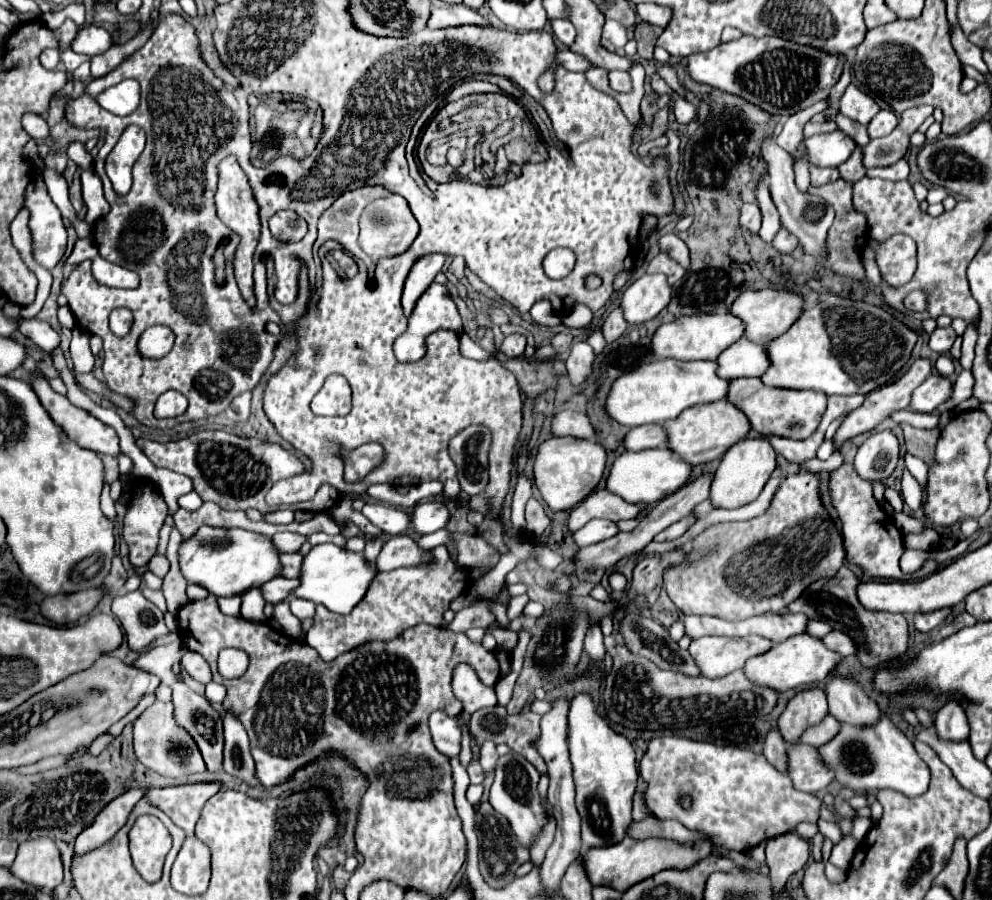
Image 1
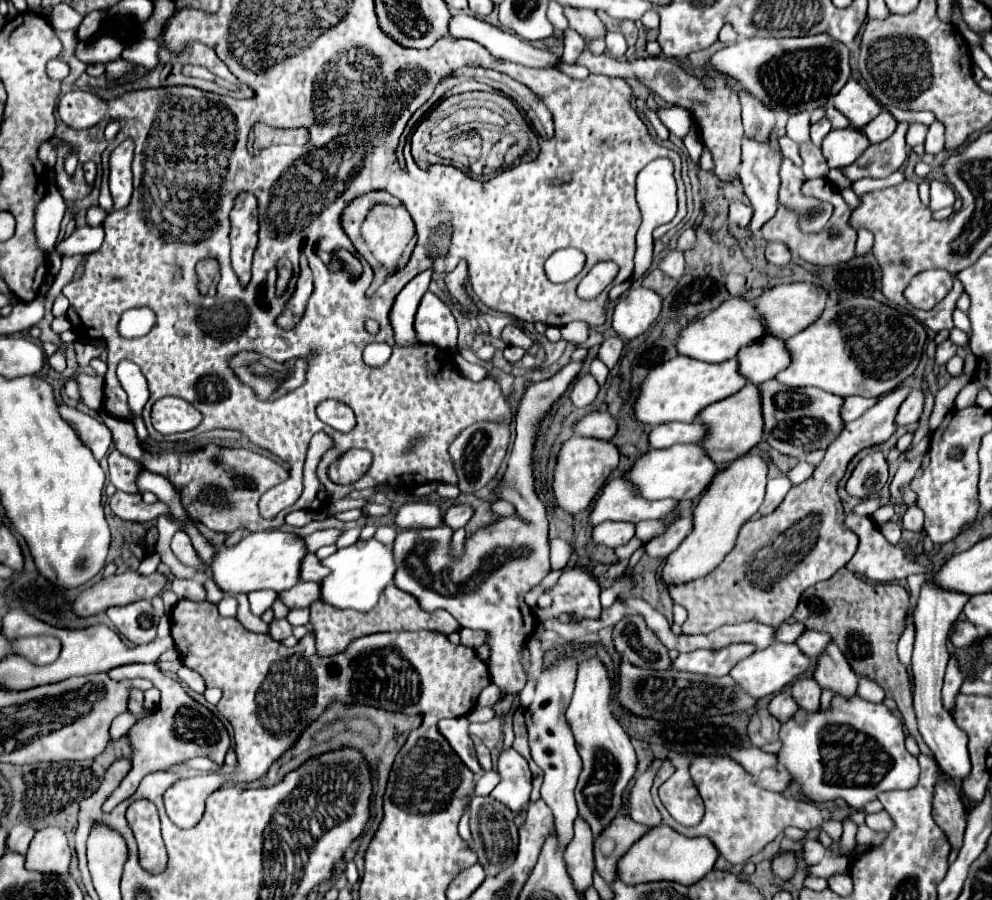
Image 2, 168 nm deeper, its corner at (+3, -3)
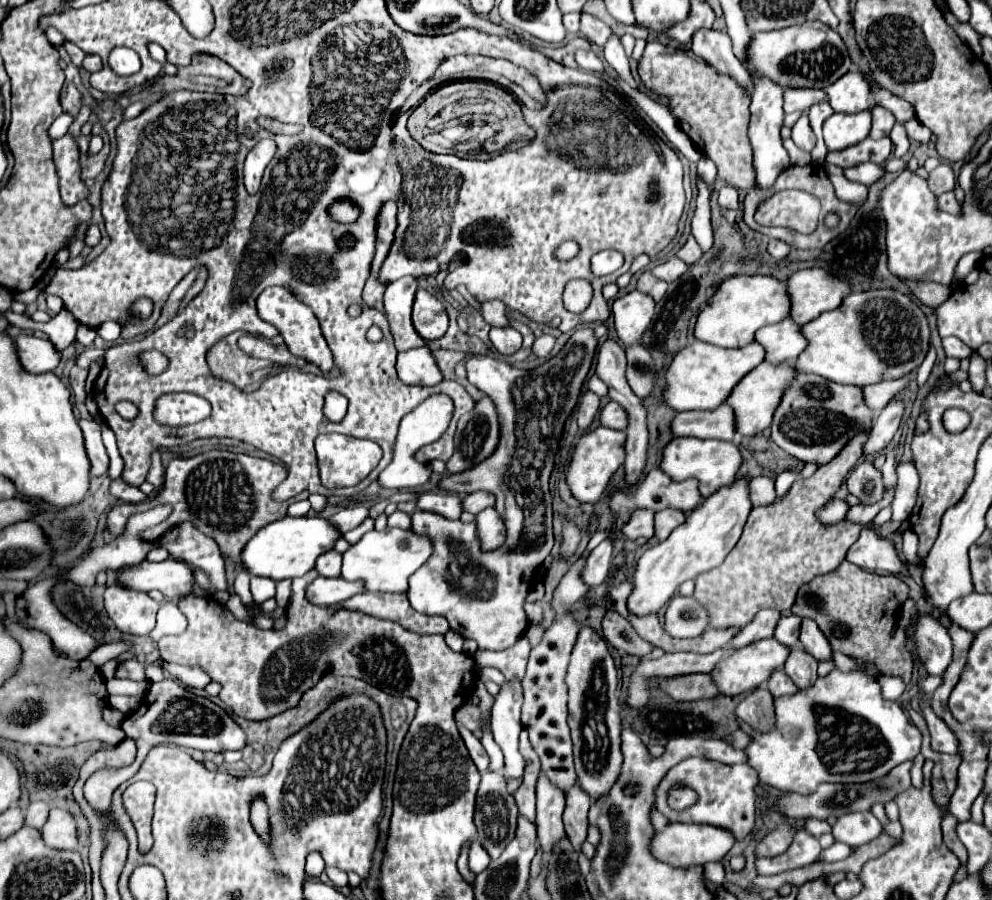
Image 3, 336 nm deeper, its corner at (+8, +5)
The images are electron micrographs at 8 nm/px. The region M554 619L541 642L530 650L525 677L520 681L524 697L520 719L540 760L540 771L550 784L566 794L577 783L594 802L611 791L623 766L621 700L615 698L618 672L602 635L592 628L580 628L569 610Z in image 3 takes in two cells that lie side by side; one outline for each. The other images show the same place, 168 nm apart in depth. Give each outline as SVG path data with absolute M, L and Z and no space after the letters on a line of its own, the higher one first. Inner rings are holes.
M569 610L554 619L541 642L530 650L525 677L520 681L524 697L520 719L531 747L540 760L540 771L550 784L566 794L574 787L577 778L568 724L568 689L565 680L580 627Z
M580 628L565 680L568 689L568 724L573 742L576 783L593 802L602 799L611 791L613 784L619 779L624 760L621 748L621 700L617 702L615 698L615 692L619 692L618 672L610 650L602 635L594 632L592 628Z

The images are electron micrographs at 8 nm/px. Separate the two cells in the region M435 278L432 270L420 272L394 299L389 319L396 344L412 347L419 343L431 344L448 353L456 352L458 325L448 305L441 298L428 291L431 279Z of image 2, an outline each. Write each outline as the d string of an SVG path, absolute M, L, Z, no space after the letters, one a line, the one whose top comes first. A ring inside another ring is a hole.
M432 270L420 272L405 288L402 288L402 291L394 299L389 319L396 344L402 347L419 344L414 329L415 315L433 278L435 278L435 274L432 273Z
M426 291L415 315L414 329L419 343L431 344L448 353L456 352L458 325L448 305Z

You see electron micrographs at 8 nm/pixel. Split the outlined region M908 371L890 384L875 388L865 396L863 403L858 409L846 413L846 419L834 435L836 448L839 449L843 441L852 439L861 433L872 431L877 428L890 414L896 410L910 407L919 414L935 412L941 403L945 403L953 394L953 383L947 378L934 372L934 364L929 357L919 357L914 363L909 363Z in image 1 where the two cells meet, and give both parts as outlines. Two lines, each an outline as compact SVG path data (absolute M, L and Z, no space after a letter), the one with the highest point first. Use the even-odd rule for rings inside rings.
M919 357L914 363L909 363L908 371L901 375L899 379L896 379L890 384L883 385L882 387L875 388L865 396L863 403L858 409L854 409L846 413L846 419L843 421L841 427L836 431L834 435L834 442L836 448L839 449L843 441L852 439L856 435L861 433L872 431L877 428L885 419L890 418L890 414L896 410L902 410L910 407L912 394L915 389L919 387L926 379L931 376L935 371L934 364L929 357Z
M933 372L912 394L910 409L919 414L935 412L941 403L945 403L953 394L953 383L947 378Z

